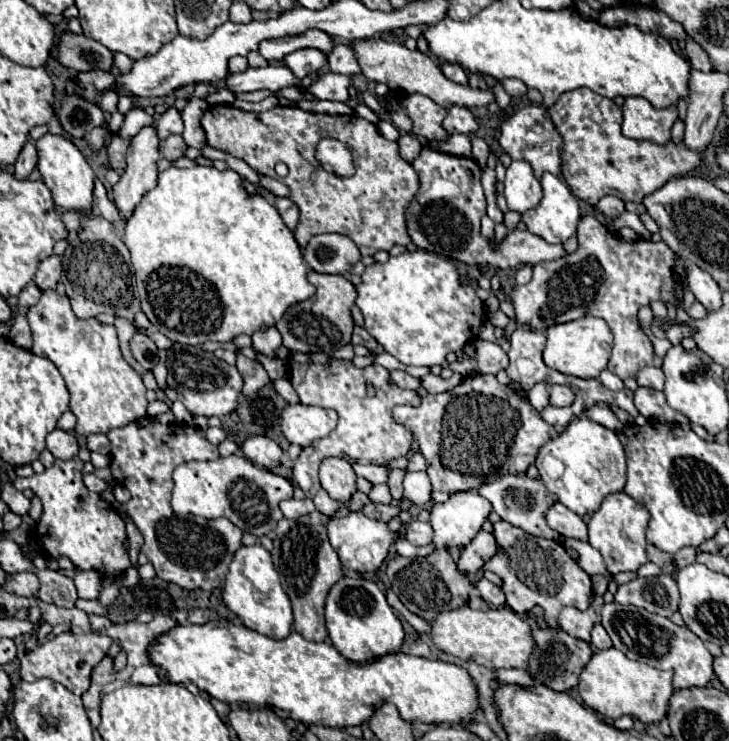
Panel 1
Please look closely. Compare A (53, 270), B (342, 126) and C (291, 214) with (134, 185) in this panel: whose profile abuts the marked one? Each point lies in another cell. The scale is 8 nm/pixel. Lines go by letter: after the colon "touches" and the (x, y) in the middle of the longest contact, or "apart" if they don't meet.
A: apart
B: apart
C: apart

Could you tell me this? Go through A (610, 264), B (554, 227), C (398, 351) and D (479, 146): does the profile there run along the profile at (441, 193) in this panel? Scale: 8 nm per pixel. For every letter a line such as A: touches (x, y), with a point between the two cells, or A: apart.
A: touches (549, 260)
B: touches (543, 238)
C: touches (438, 254)
D: touches (476, 163)

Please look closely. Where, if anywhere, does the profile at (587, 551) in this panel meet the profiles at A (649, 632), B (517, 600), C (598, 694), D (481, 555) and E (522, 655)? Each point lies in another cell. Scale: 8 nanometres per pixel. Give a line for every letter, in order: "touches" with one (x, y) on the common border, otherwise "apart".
A: apart
B: touches (582, 568)
C: apart
D: apart
E: apart

